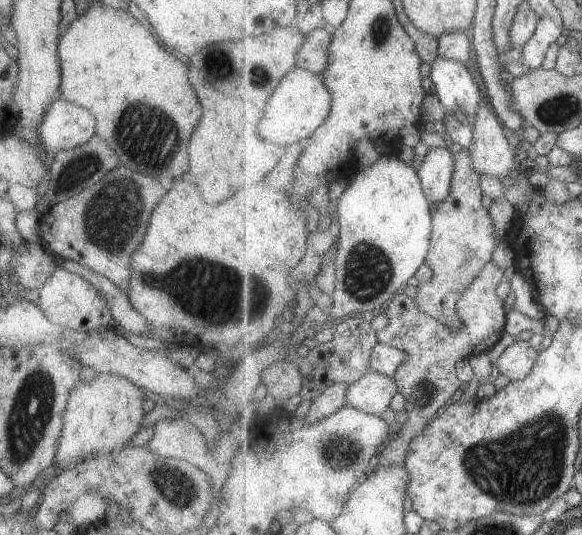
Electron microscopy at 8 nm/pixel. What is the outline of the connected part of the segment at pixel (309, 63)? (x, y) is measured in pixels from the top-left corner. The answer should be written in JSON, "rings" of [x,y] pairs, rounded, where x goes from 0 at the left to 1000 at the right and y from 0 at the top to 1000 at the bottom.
{"rings":[[[555,52],[531,60],[522,88],[510,99],[509,123],[553,140],[565,127],[565,84],[572,69]]]}

